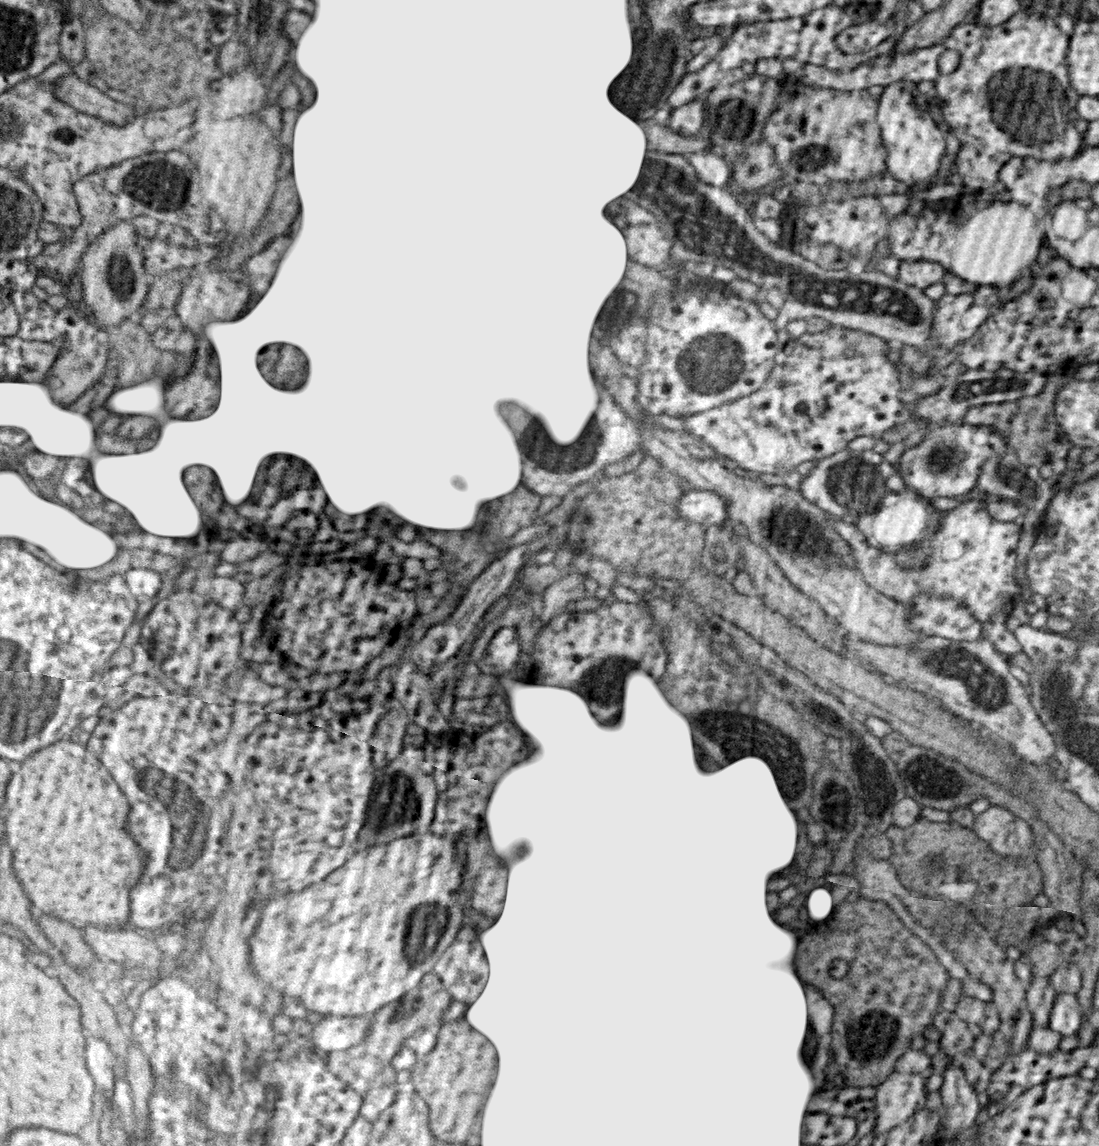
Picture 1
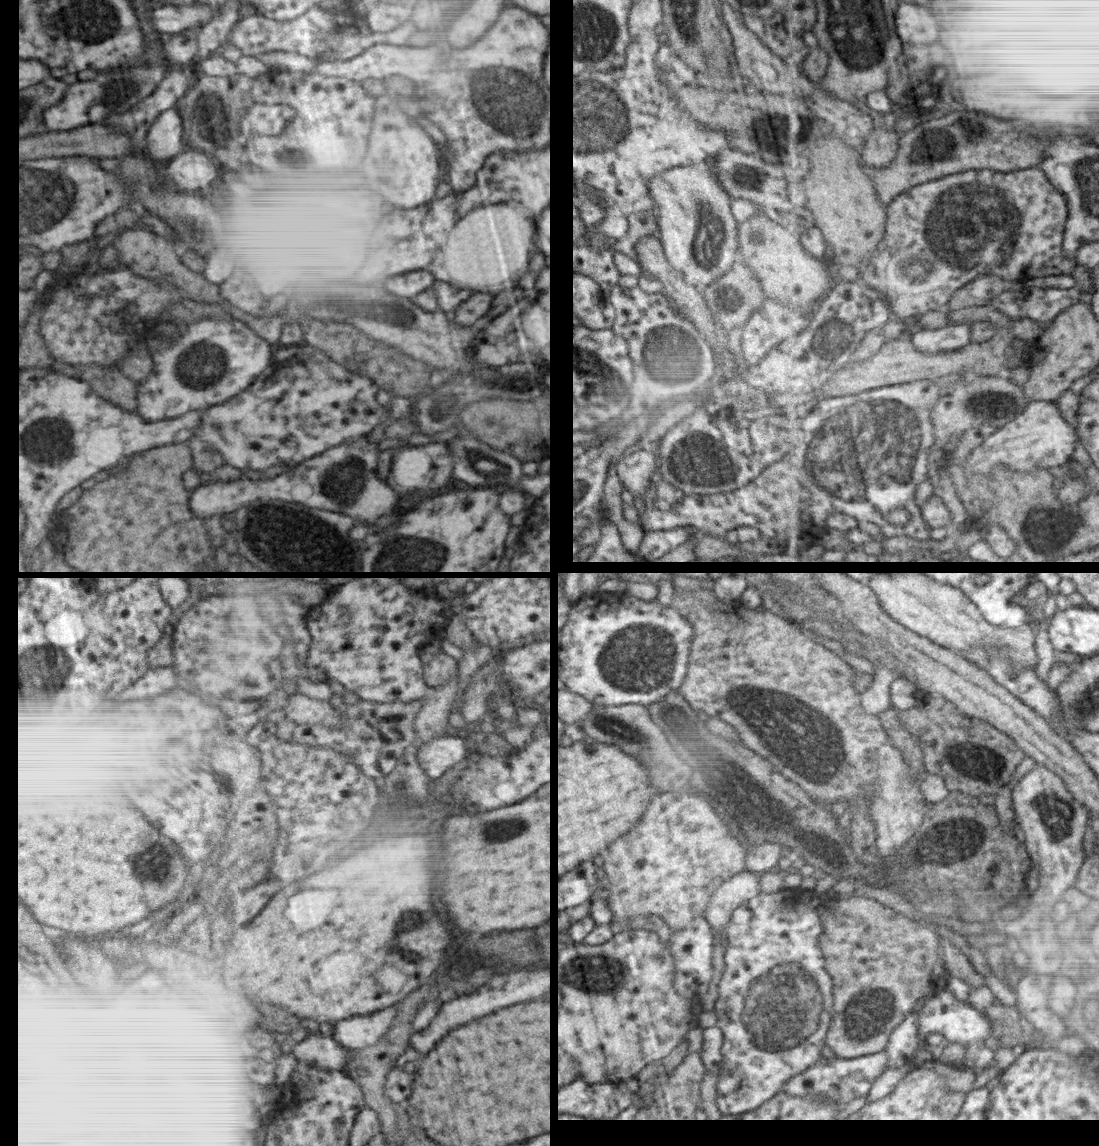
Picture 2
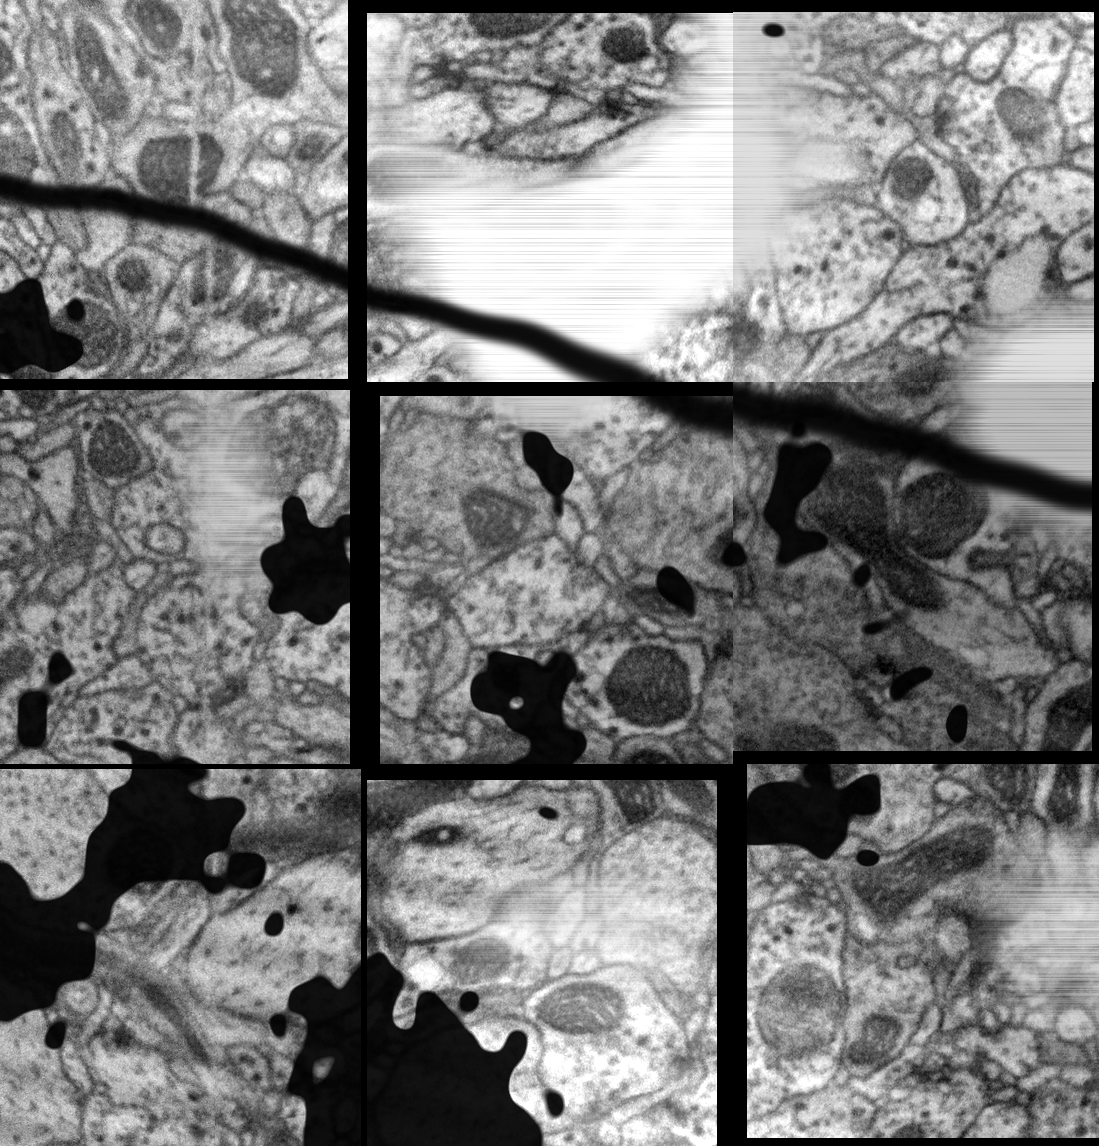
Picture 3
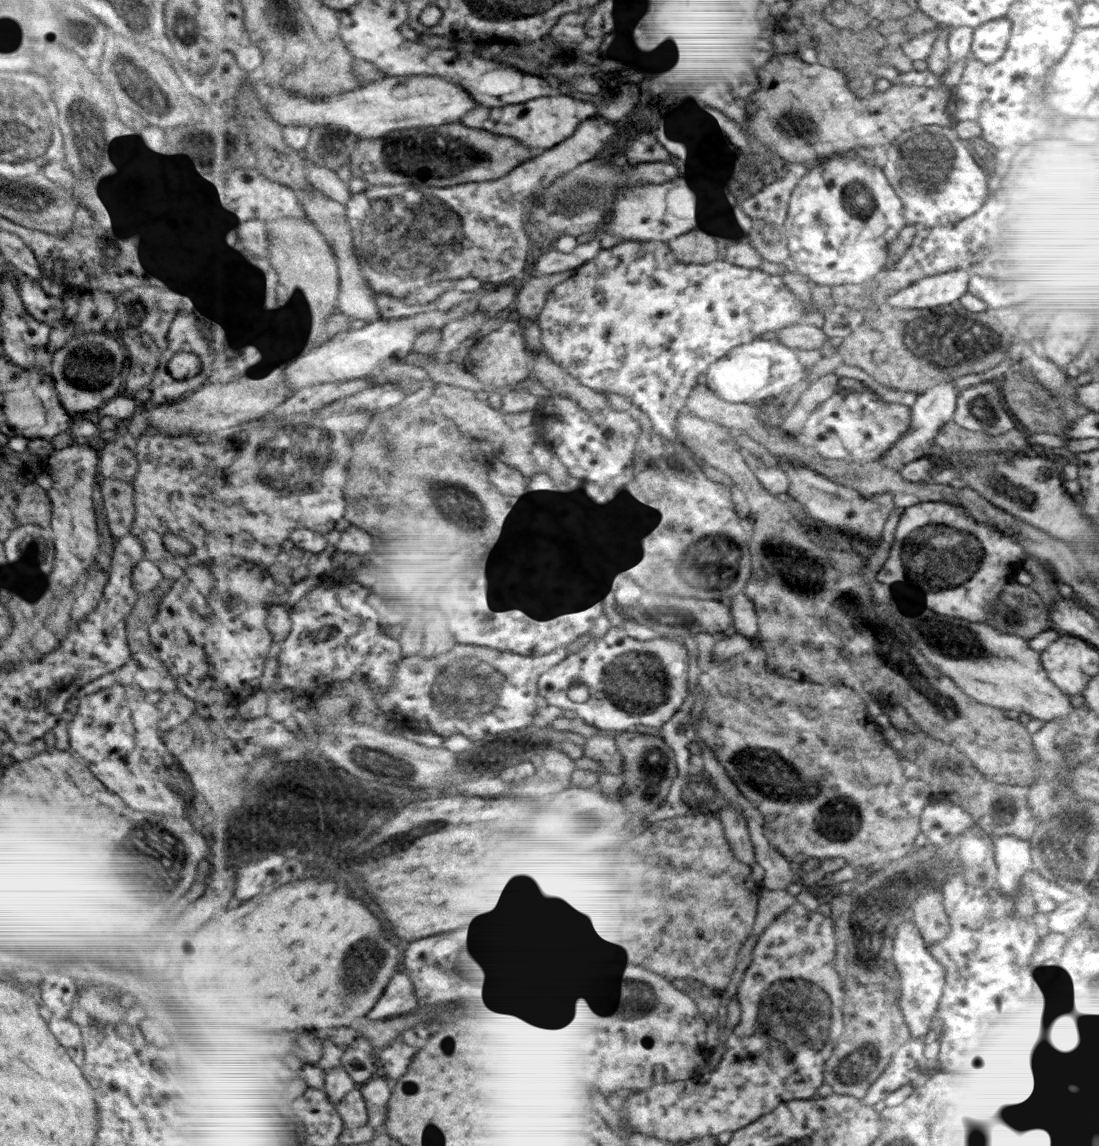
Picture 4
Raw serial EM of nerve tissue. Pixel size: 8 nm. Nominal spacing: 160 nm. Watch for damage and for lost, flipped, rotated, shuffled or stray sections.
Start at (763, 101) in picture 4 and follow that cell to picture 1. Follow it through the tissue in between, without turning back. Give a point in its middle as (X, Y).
(840, 143)

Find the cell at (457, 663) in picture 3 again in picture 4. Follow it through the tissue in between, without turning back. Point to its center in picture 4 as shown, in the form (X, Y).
(439, 640)

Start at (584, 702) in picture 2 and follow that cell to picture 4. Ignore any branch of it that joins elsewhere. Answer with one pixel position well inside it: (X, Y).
(603, 749)

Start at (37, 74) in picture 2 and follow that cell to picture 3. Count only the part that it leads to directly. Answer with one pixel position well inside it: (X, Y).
(516, 104)

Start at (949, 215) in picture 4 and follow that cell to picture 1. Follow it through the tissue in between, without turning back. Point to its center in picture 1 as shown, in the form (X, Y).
(913, 146)

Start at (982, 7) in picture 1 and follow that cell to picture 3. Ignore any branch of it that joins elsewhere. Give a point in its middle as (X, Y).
(983, 62)

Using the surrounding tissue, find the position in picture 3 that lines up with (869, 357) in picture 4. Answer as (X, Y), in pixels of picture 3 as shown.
(850, 385)

